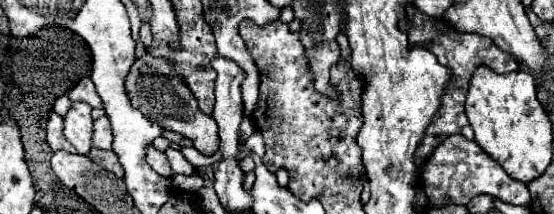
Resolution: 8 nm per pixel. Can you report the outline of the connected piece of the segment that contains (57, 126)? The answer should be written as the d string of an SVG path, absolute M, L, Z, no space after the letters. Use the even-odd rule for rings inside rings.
M53 114L51 118L49 118L49 124L47 124L47 142L49 142L49 146L57 152L57 150L65 150L65 152L71 152L71 154L75 154L77 150L63 138L63 122L61 122L63 118L61 116L57 116L57 114Z

